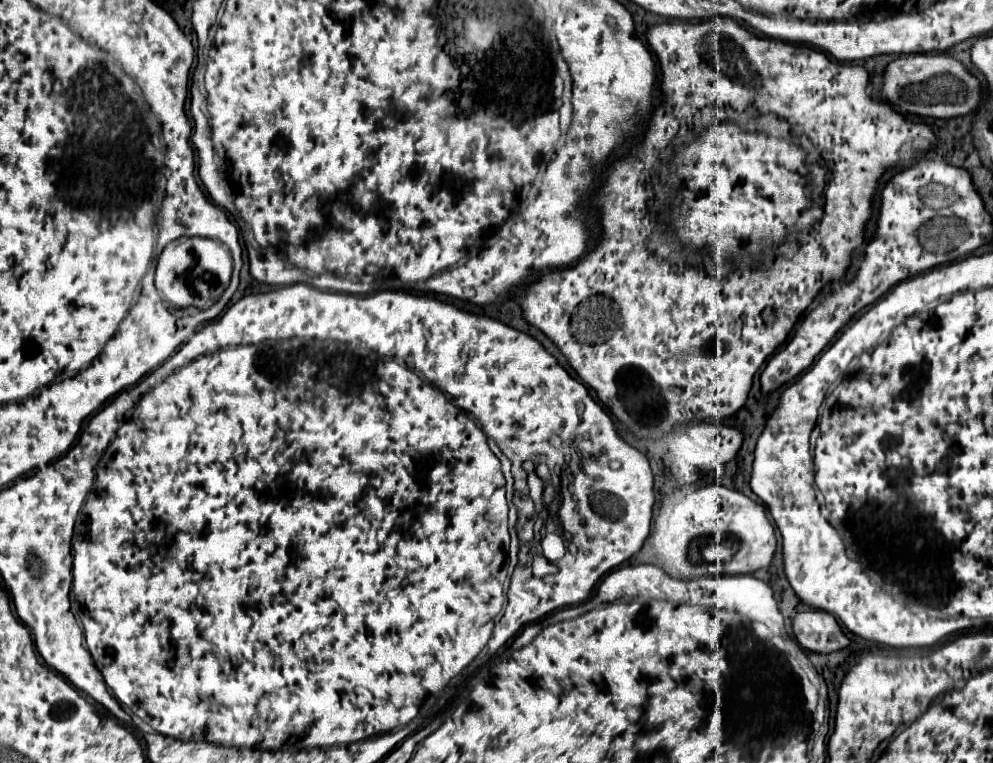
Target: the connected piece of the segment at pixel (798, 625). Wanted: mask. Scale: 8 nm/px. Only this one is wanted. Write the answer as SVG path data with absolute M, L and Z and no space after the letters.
M804 610L796 614L794 622L794 636L802 644L802 648L818 654L838 652L850 646L850 640L842 632L836 618L822 610Z

